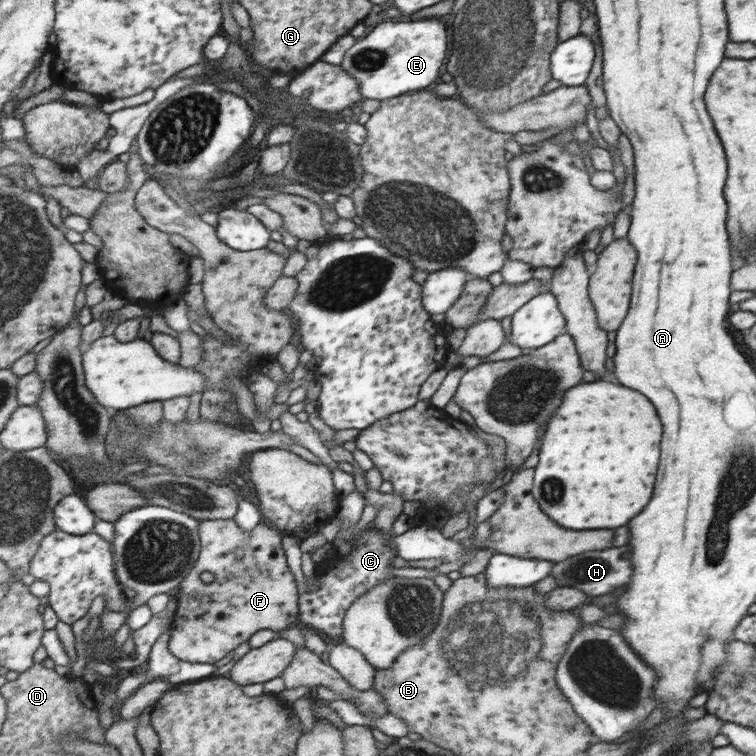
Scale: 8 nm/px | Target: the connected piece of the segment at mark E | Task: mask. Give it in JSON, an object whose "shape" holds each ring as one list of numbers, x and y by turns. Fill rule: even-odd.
{"shape":[[417,20,417,22,385,22,355,40,347,50,339,66,355,78,357,88,363,98,373,100,391,99,391,96,405,95,411,90,423,90,433,84,439,76,441,60,445,58,445,30,437,20]]}

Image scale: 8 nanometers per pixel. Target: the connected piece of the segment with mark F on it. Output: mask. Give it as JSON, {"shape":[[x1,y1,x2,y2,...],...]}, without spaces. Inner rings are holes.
{"shape":[[234,518,200,522,202,549,193,570,180,584,177,610,172,623,169,650,186,664,211,664,223,660,243,641,247,642,259,630,283,630,297,618,297,586,291,570,287,568,281,550,281,531,264,520,254,530,245,531],[203,572,214,574,211,583,201,580]]}

